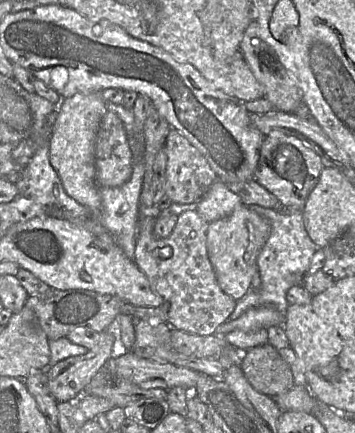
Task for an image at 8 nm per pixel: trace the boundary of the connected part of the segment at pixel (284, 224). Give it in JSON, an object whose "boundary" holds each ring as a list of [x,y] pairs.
{"boundary":[[[250,206],[250,208],[264,217],[271,227],[270,235],[257,257],[261,287],[259,290],[250,289],[243,298],[237,301],[235,310],[228,319],[230,321],[238,319],[252,308],[265,305],[272,305],[285,317],[290,305],[286,297],[287,292],[294,285],[302,285],[303,277],[307,274],[311,260],[318,250],[306,231],[302,209],[274,210],[261,206]]]}

